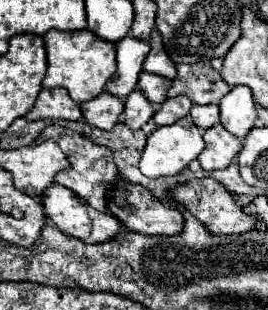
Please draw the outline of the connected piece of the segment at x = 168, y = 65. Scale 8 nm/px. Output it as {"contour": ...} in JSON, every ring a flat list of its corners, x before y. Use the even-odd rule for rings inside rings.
{"contour":[[158,30,152,32,150,46,152,46,152,50,150,50,150,54,148,54,146,62,144,62,144,72,152,72,152,74,158,74,158,76,174,80,174,76,176,76,176,64,166,56]]}

